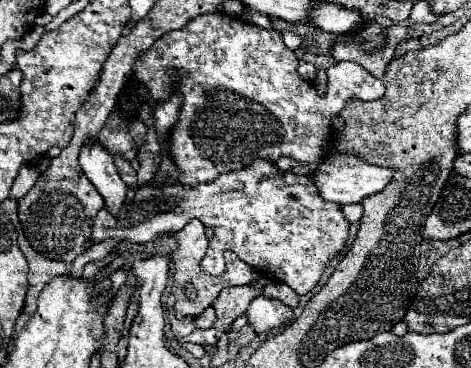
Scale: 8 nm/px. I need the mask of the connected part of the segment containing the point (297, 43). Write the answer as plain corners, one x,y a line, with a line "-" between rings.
280,31
282,33
282,41
284,41
284,45
288,47
288,49
292,49
292,51
296,51
299,48
304,48
304,39
296,35
294,31

